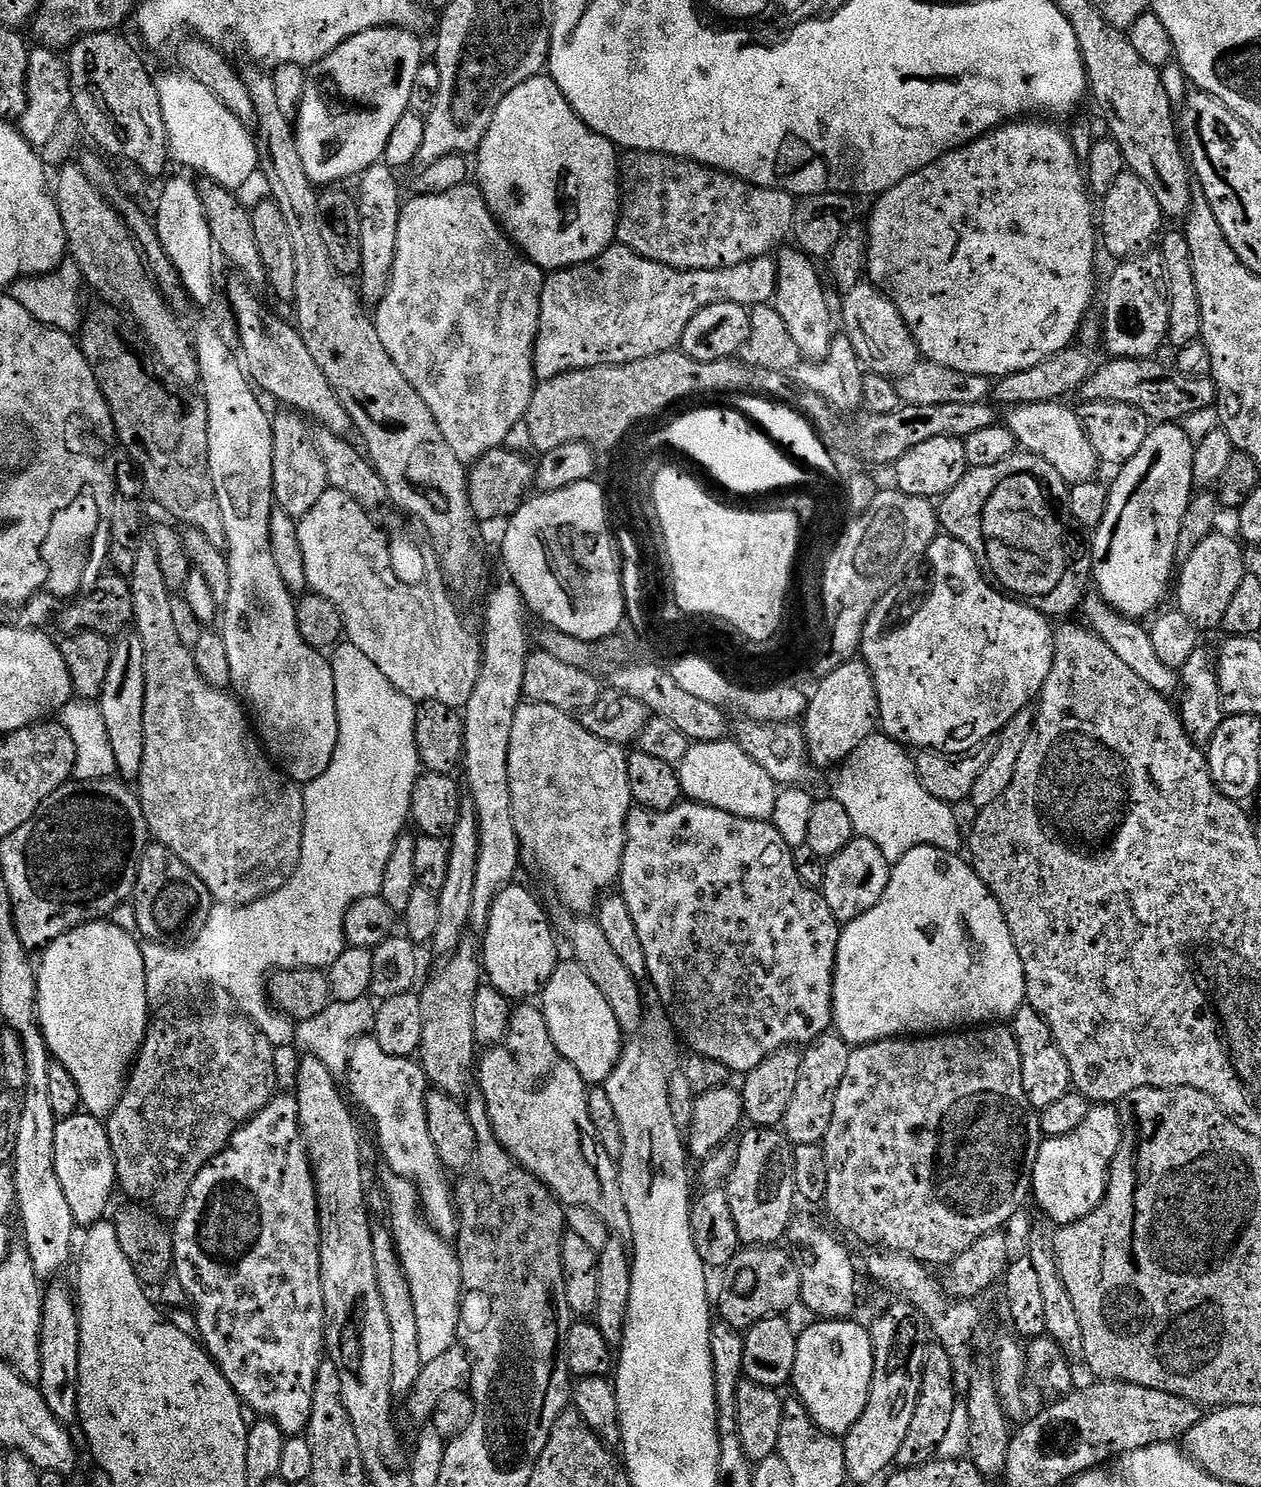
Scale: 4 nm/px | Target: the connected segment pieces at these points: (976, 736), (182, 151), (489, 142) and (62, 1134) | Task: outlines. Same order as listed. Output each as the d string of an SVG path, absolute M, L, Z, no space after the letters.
M937 535L936 541L928 548L926 560L927 563L932 563L934 572L931 579L936 583L932 604L928 604L925 611L920 612L912 624L908 625L908 628L904 628L899 635L893 635L889 640L880 637L869 639L863 645L862 656L872 656L872 661L867 665L876 683L878 706L880 707L878 724L883 735L889 736L890 739L896 740L899 744L912 750L944 752L948 756L962 756L987 745L1012 718L1024 708L1029 707L1039 697L1040 691L1044 689L1046 678L1050 674L1050 666L1054 666L1054 638L1056 634L1053 621L1049 617L1042 615L1030 606L1020 604L1017 600L1011 600L1003 592L997 592L989 584L987 576L980 571L980 563L974 558L972 551L966 546L962 546L962 542L958 542L953 536Z
M183 70L175 71L158 80L171 159L184 168L201 172L201 177L218 182L223 188L240 190L252 175L257 175L260 166L256 136L202 82Z
M541 74L522 82L522 86L514 86L506 98L498 106L494 118L490 122L490 130L486 130L484 141L474 153L476 159L475 183L484 196L484 201L488 203L488 209L496 217L496 223L503 228L509 240L528 257L533 260L538 267L545 270L559 270L562 268L576 268L579 264L590 262L598 258L602 253L611 248L616 240L616 223L620 221L620 162L618 159L618 149L616 145L609 142L605 136L598 134L570 106L570 102L558 90L558 86L552 81L551 75Z
M75 1114L61 1119L54 1134L54 1170L62 1186L62 1194L70 1204L70 1214L77 1225L91 1226L105 1219L112 1188L117 1187L116 1163L110 1150L110 1138L105 1121L87 1114Z

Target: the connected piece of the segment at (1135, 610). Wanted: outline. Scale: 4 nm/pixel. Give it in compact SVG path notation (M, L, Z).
M1179 423L1174 424L1156 424L1151 429L1146 438L1146 442L1142 442L1142 450L1138 450L1138 454L1134 454L1134 458L1130 458L1130 462L1126 462L1119 469L1120 472L1116 476L1116 481L1111 481L1110 491L1108 493L1108 501L1106 502L1106 514L1102 517L1102 522L1094 529L1093 540L1090 540L1092 550L1092 578L1091 583L1094 585L1095 591L1108 603L1116 612L1121 612L1123 616L1129 618L1141 618L1140 616L1148 616L1160 603L1164 600L1164 595L1169 595L1170 585L1174 580L1174 569L1178 564L1178 534L1182 530L1182 518L1186 518L1186 510L1188 503L1194 495L1194 485L1192 483L1192 475L1194 474L1194 450L1195 443L1186 433Z

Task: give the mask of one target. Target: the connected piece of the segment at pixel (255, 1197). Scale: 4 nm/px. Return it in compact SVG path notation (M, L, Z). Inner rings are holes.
M277 1094L272 1097L263 1110L257 1112L243 1128L223 1145L216 1157L209 1159L203 1170L194 1178L190 1190L184 1199L182 1210L177 1214L171 1229L173 1240L173 1258L175 1260L174 1276L180 1279L179 1287L183 1295L192 1299L196 1307L196 1328L200 1331L199 1339L205 1352L219 1368L220 1373L230 1382L236 1392L236 1399L241 1405L249 1404L256 1416L272 1420L280 1427L285 1437L299 1437L307 1429L312 1413L312 1393L317 1391L316 1375L320 1372L320 1356L325 1355L324 1346L324 1299L320 1289L320 1237L315 1223L307 1224L307 1216L315 1217L316 1197L312 1170L306 1159L304 1141L300 1139L300 1129L296 1123L295 1095Z

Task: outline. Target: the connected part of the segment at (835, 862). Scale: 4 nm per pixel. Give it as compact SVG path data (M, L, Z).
M853 838L846 850L832 857L823 867L824 901L841 925L849 924L854 918L866 914L866 910L874 910L882 894L886 894L886 886L892 877L892 864L886 858L886 854L882 854L882 850L874 846L874 842L859 838Z

